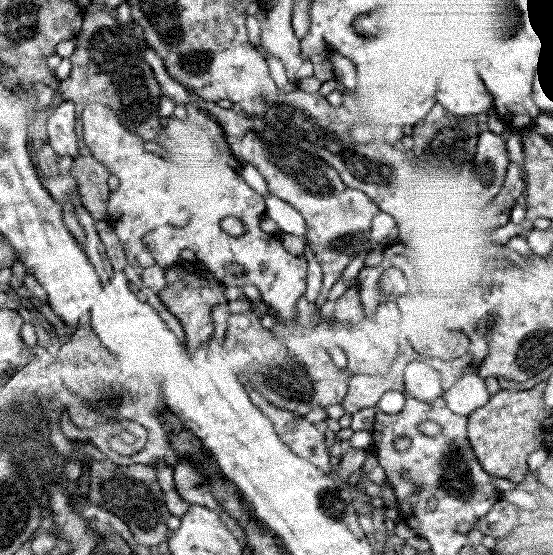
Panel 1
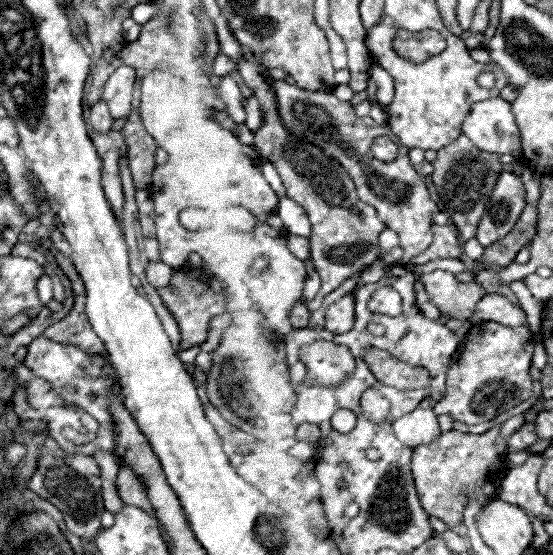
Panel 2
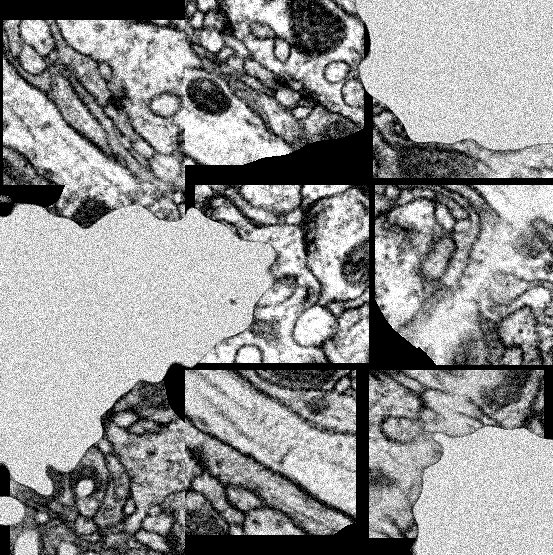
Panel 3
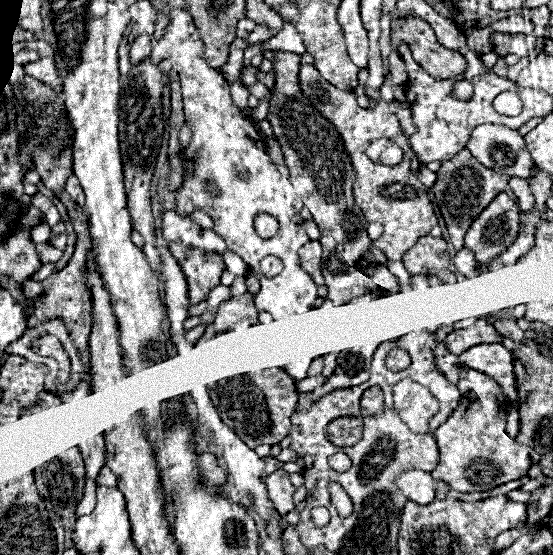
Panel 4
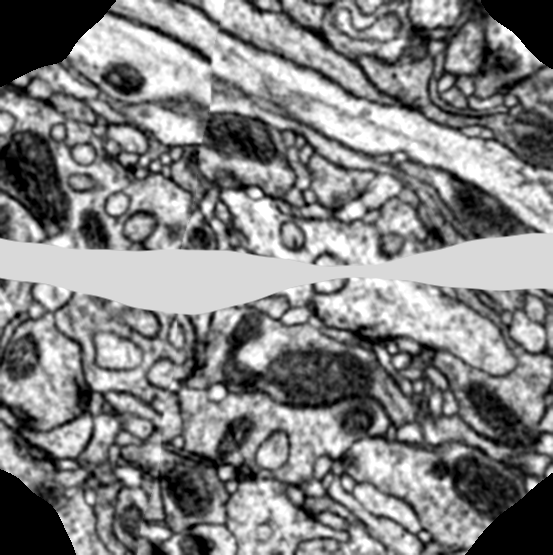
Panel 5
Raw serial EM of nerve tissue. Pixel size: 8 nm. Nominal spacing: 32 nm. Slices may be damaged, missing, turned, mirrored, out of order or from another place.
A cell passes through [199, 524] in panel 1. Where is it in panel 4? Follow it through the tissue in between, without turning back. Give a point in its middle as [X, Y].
[104, 536]

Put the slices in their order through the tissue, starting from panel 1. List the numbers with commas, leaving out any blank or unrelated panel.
1, 2, 3, 5, 4

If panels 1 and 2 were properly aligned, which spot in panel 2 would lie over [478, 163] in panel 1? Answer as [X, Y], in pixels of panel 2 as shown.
[493, 201]

